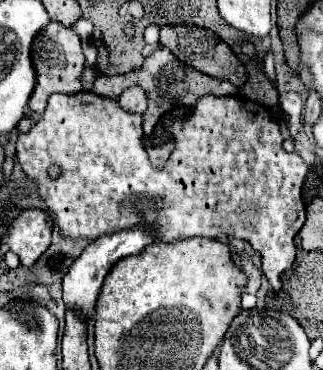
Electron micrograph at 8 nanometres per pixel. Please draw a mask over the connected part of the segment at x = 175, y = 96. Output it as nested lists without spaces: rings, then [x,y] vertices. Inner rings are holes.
[[[157,48],[149,58],[145,58],[145,64],[129,74],[123,76],[97,76],[95,84],[93,84],[93,92],[105,98],[119,98],[119,94],[129,88],[129,84],[139,84],[141,88],[145,88],[147,96],[149,96],[149,108],[143,114],[143,130],[145,134],[151,134],[155,124],[161,120],[161,116],[165,112],[169,112],[171,108],[175,108],[177,104],[183,106],[195,106],[195,102],[199,98],[203,98],[205,94],[217,94],[217,96],[235,96],[239,92],[239,88],[235,88],[231,82],[225,80],[217,80],[211,78],[207,74],[197,72],[195,68],[187,66],[185,62],[177,60],[173,56],[173,52],[169,52],[169,48]],[[157,118],[157,122],[155,122]]]

